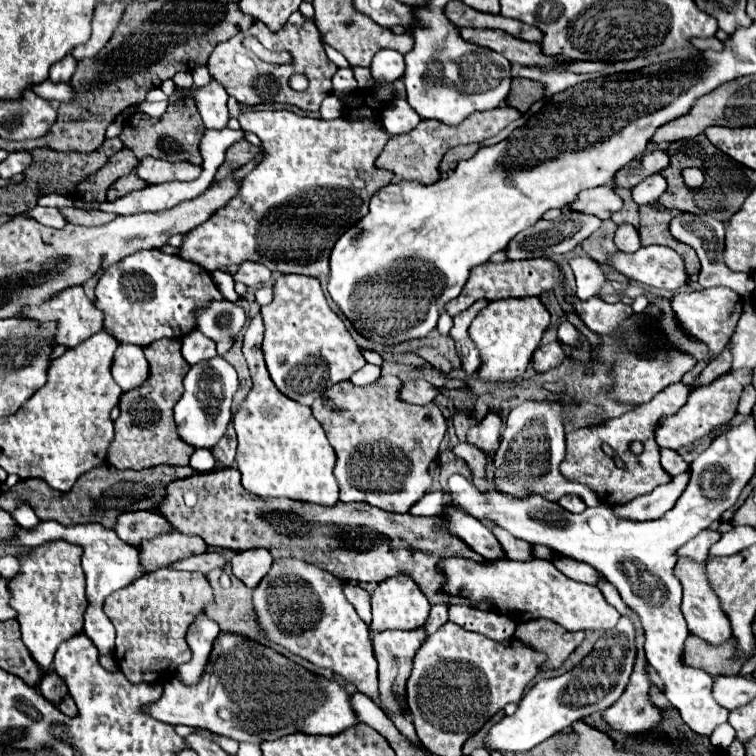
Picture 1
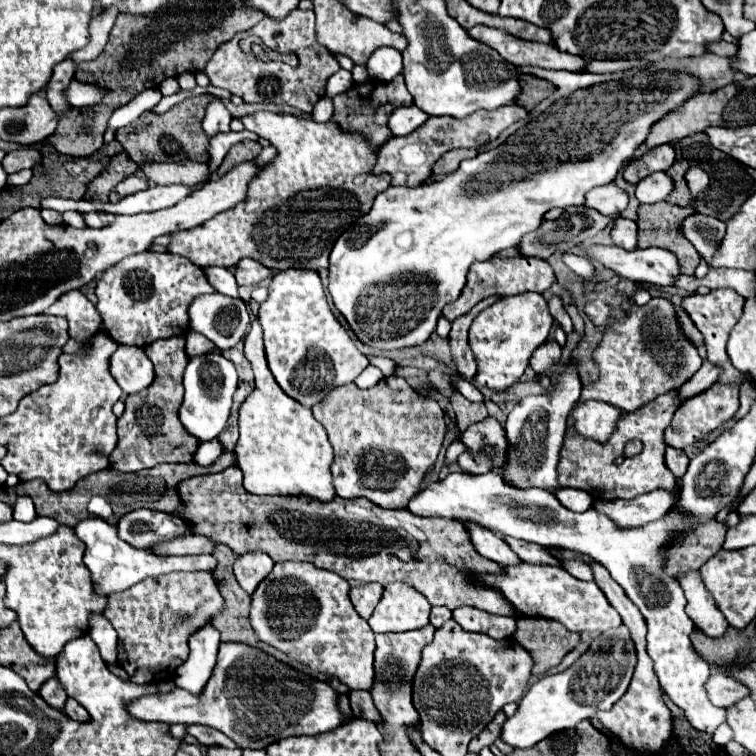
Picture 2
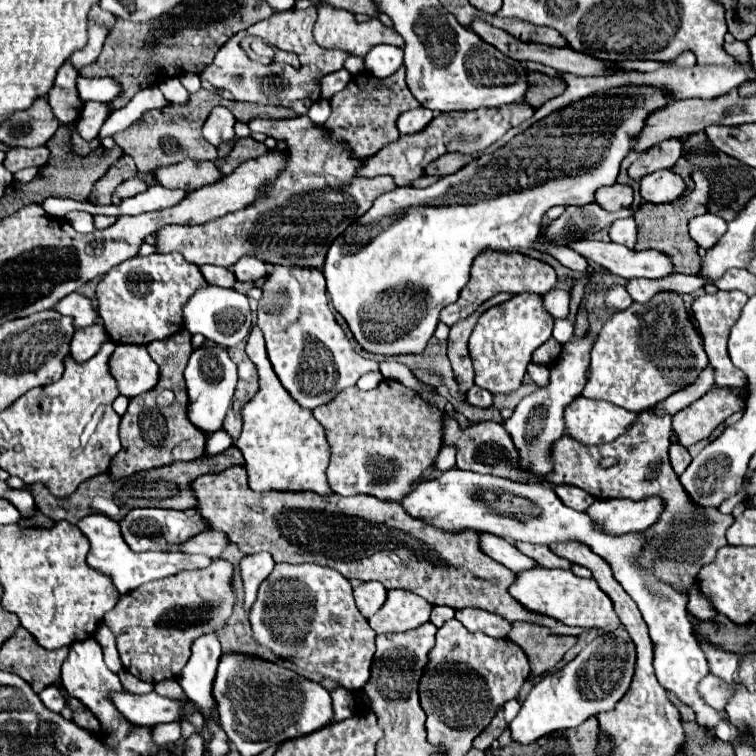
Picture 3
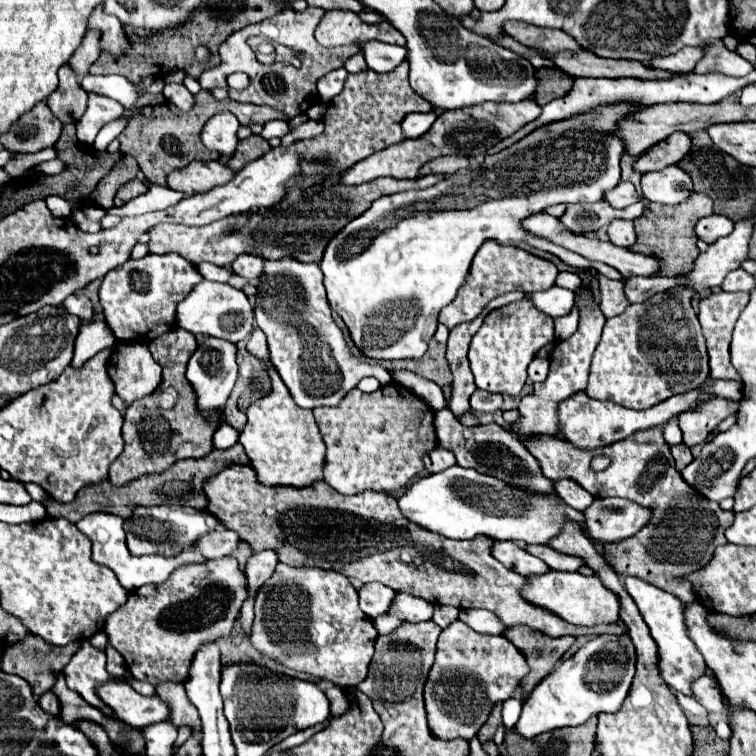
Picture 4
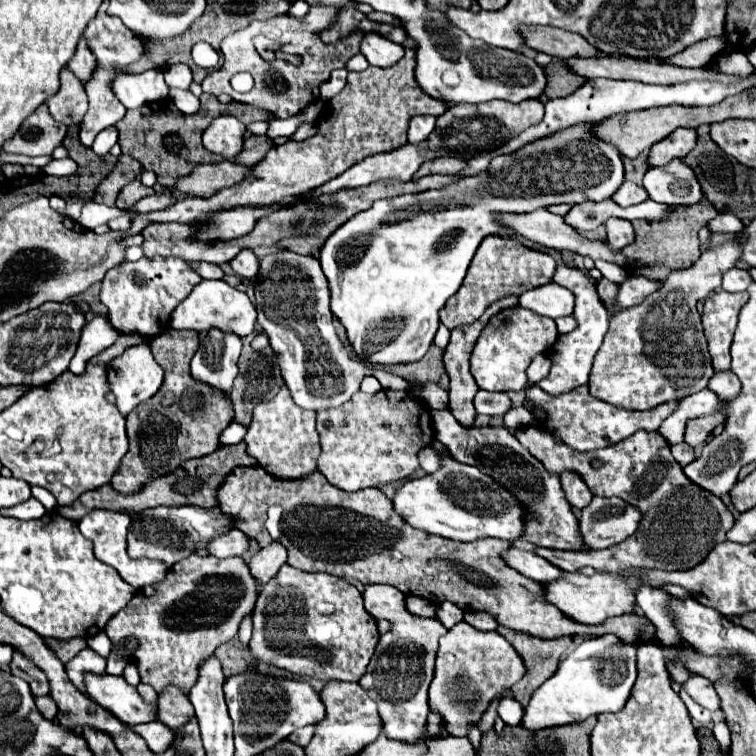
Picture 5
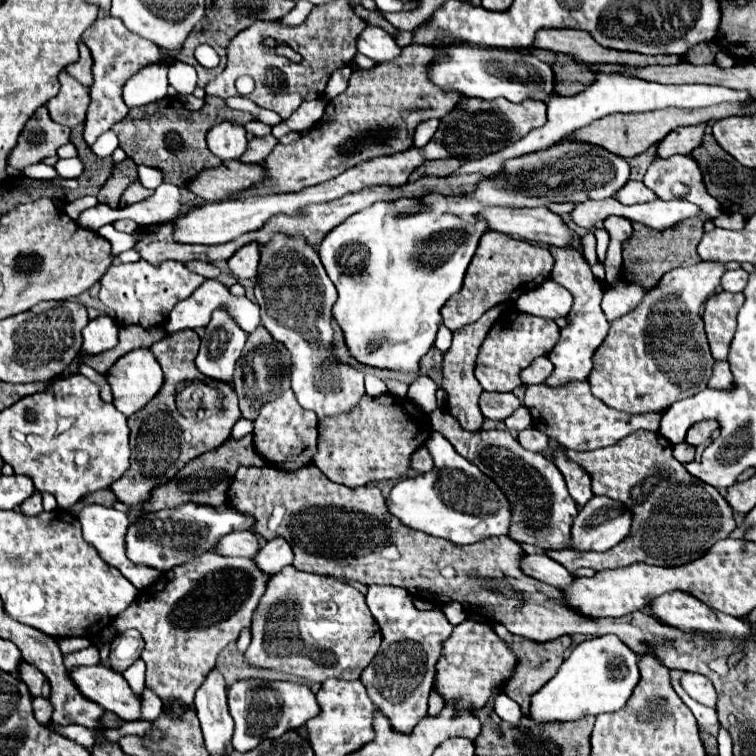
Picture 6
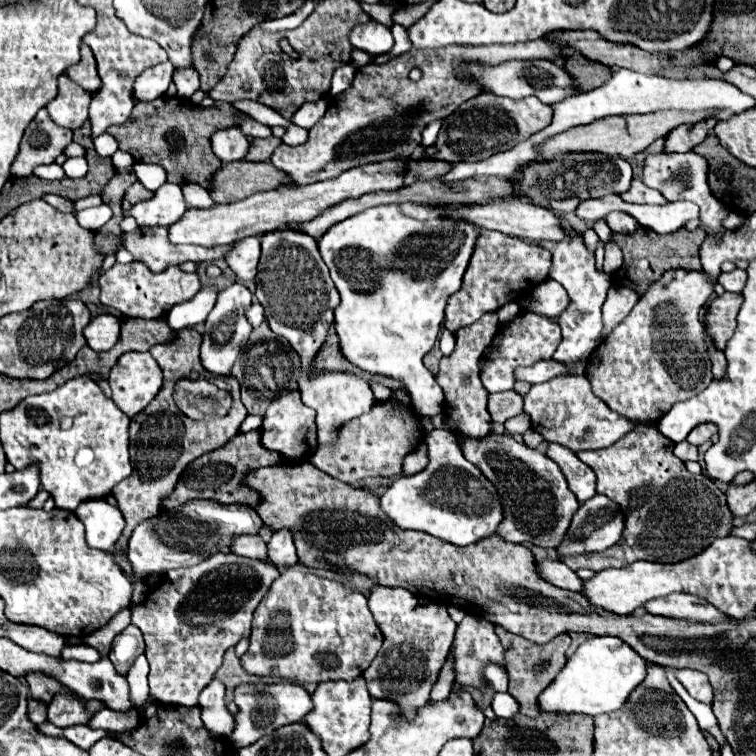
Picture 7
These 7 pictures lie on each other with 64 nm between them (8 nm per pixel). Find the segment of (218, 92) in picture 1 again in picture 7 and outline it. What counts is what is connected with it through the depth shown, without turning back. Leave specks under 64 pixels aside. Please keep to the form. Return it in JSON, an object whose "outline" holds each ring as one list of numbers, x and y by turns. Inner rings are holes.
{"outline":[[238,126,234,128,224,128,224,130,216,130,210,136,212,142,212,152,222,160,222,162,234,162,234,160,242,160,248,152,248,138,242,134,242,130]]}

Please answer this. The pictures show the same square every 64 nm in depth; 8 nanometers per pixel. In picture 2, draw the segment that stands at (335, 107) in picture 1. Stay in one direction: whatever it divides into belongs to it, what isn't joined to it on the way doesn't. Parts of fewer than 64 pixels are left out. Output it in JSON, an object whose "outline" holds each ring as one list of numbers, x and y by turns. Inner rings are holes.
{"outline":[[322,98,320,104,314,106,314,112,312,112,312,118,316,118,318,122,326,122,334,116,334,104,332,104,332,98]]}

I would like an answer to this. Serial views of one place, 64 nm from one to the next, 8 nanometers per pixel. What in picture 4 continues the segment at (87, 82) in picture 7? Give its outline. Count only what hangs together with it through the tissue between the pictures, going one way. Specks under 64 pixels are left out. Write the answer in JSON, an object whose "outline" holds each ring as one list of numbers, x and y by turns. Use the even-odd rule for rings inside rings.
{"outline":[[88,30,86,36,84,36,84,42,72,54,68,64,76,72,76,76,82,78,82,76,88,74,88,68,98,60,98,56,100,56,100,32]]}

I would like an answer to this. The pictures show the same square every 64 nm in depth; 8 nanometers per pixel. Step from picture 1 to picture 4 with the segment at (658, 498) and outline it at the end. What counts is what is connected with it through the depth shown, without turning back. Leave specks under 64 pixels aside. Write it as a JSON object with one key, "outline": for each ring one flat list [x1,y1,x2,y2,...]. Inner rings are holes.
{"outline":[[594,498,584,516,594,542,620,542,634,536,652,518,652,508,622,498]]}

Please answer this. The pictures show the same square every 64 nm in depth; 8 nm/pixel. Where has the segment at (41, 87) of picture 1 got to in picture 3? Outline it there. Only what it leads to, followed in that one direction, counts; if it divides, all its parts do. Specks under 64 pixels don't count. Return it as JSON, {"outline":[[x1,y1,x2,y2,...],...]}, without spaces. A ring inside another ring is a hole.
{"outline":[[80,76,76,80,76,90,80,94,82,104,86,104,86,100,110,102,112,98,118,96,120,86,110,78,82,78]]}

